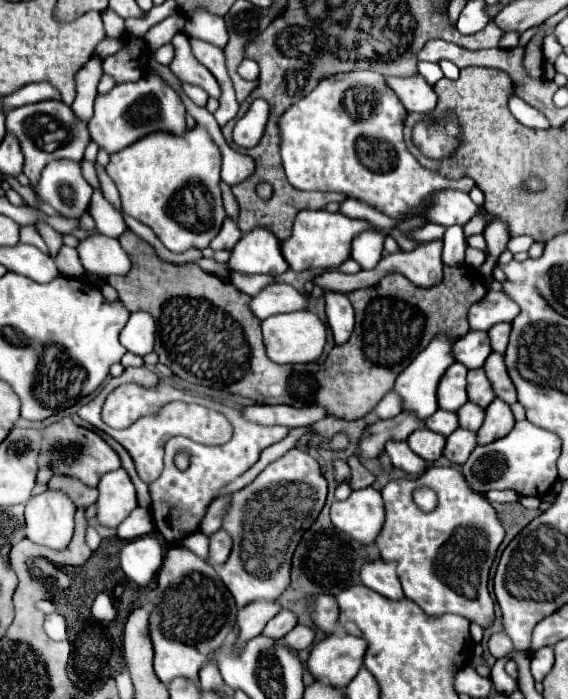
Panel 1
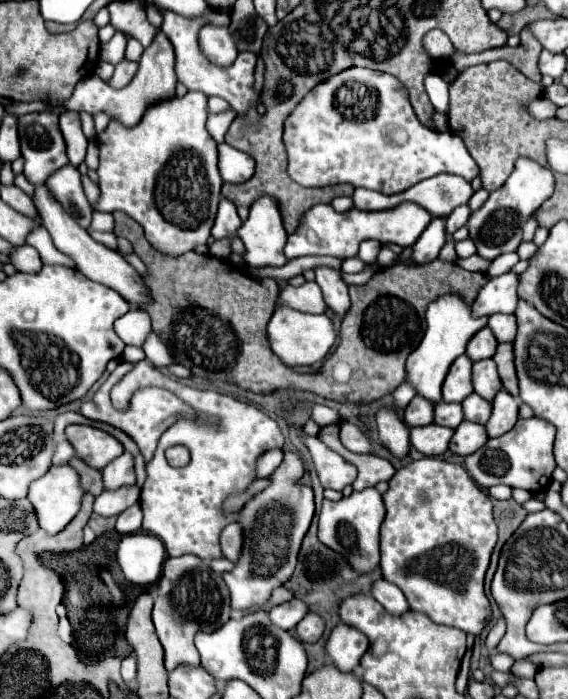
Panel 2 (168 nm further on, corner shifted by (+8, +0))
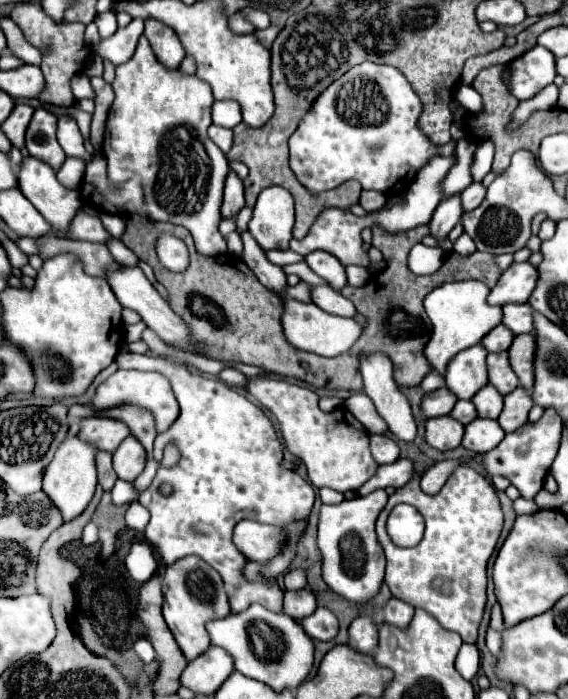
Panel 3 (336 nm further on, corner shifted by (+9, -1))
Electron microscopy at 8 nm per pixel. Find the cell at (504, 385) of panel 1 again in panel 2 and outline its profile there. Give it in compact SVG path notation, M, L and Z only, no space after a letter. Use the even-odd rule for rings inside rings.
M512 342L500 344L496 354L494 354L494 362L498 364L498 372L504 384L504 390L510 390L512 396L518 396L518 376L514 370L514 346Z

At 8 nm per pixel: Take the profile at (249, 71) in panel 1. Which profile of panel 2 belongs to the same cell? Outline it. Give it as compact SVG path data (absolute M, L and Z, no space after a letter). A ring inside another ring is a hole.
M158 8L162 12L162 32L170 38L174 50L176 50L176 74L178 82L184 82L188 90L200 90L206 96L218 96L230 102L230 106L238 112L238 116L246 114L250 106L256 106L258 112L264 110L264 104L260 100L260 92L254 90L254 70L256 70L256 54L254 52L240 52L238 58L230 66L218 66L210 62L200 46L198 46L198 30L206 26L204 18L184 18L176 12Z

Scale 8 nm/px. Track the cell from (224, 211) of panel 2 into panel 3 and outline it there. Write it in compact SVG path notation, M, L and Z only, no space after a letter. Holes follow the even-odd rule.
M227 175L225 181L225 197L221 205L221 217L223 219L233 219L237 213L245 207L245 197L243 197L243 183L237 175Z

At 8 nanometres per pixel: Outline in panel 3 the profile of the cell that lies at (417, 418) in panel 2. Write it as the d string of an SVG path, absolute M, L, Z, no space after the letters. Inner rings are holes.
M441 387L437 391L431 391L431 393L423 395L423 399L421 399L421 413L423 413L425 419L449 415L449 411L453 409L455 401L457 401L457 397L453 397L451 391Z

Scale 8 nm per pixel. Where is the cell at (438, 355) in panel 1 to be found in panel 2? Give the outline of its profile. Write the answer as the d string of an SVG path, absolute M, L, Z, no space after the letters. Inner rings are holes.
M444 294L434 302L430 302L426 320L428 320L428 330L420 346L406 360L406 370L408 370L406 380L414 384L418 394L438 404L442 402L442 382L448 374L448 368L460 354L466 352L466 344L478 330L482 330L488 324L488 318L472 316L472 306L458 294Z

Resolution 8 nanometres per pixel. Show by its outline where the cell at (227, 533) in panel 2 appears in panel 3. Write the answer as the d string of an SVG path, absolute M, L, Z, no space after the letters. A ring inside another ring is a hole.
M241 521L235 525L233 543L249 561L265 563L279 553L283 541L281 527L263 525L257 521Z

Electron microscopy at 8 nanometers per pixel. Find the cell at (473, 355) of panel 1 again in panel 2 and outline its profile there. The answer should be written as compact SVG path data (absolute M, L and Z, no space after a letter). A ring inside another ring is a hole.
M482 328L470 342L466 348L466 354L470 354L470 358L476 360L484 360L484 358L492 358L494 350L498 346L498 340L494 340L494 334L490 328Z

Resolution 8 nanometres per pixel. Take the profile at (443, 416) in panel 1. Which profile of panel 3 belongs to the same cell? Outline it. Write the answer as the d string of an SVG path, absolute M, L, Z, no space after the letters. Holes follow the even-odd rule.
M457 401L455 407L453 407L453 411L449 415L453 419L457 419L459 423L467 425L467 423L471 423L477 417L477 411L475 411L475 407L473 407L471 401Z

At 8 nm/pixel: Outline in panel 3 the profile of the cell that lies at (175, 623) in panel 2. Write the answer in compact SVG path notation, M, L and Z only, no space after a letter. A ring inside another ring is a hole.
M191 555L167 567L163 577L163 619L187 661L193 661L209 647L209 635L205 631L205 623L223 619L229 613L231 609L223 587L223 579L203 559Z

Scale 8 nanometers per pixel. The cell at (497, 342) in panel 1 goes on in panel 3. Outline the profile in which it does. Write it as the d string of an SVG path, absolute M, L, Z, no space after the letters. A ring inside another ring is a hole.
M529 303L523 305L505 305L503 307L503 319L501 323L513 333L513 335L523 335L523 333L533 333L533 319L531 319L531 307Z

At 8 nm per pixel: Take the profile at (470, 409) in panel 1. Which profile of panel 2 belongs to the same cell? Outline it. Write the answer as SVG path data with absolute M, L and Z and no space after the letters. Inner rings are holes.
M470 394L462 402L462 408L464 408L464 418L472 420L472 422L478 422L478 424L486 424L488 418L492 416L492 402L484 400L478 394Z

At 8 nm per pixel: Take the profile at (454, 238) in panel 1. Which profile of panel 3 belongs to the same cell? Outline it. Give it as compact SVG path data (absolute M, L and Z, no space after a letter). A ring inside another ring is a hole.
M473 183L469 185L463 193L461 193L461 205L463 205L463 211L473 211L475 207L481 205L483 197L485 197L485 187L481 183Z

